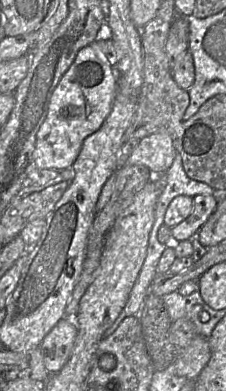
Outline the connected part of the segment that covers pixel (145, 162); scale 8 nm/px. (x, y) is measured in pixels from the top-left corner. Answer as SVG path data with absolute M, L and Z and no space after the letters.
M152 134L138 141L125 164L141 165L149 169L154 176L162 176L172 165L176 154L170 135Z

